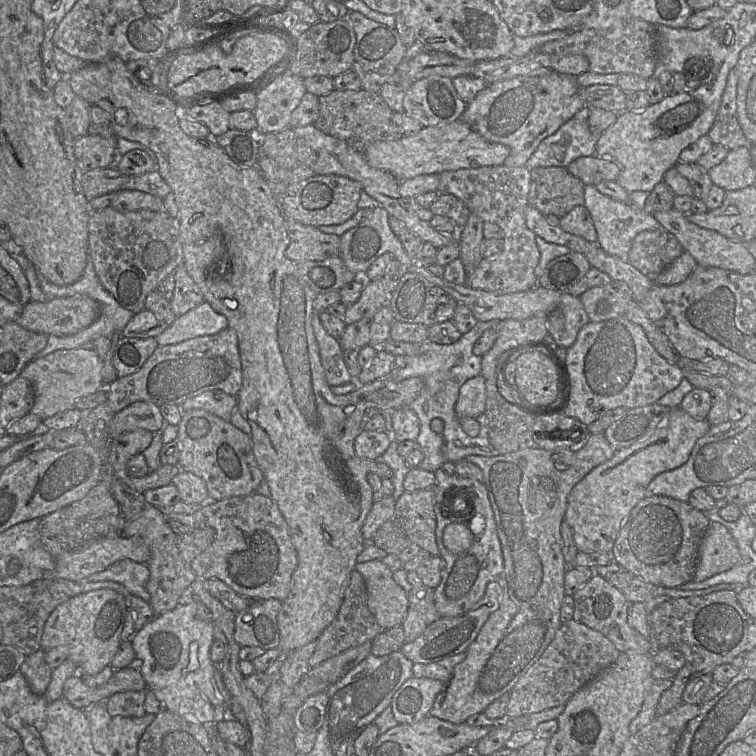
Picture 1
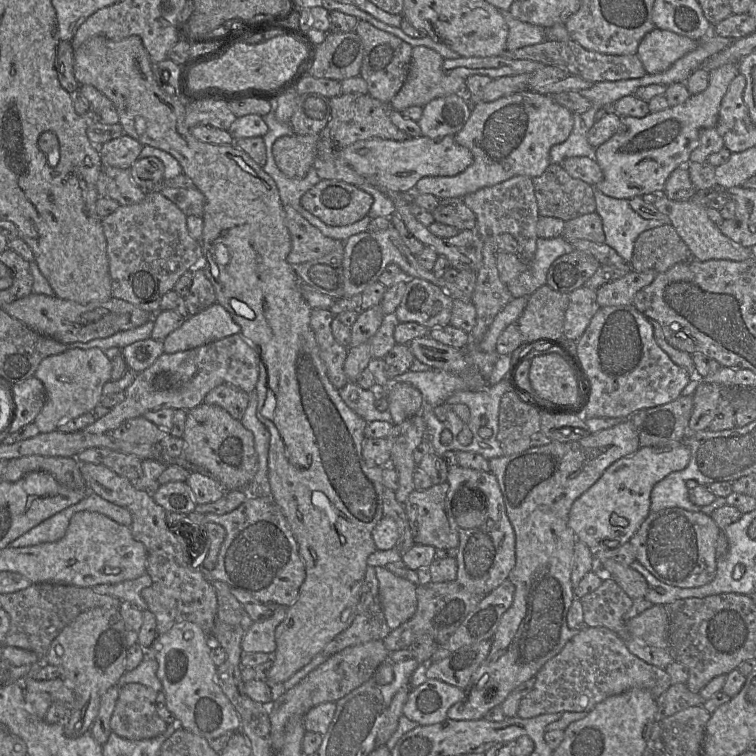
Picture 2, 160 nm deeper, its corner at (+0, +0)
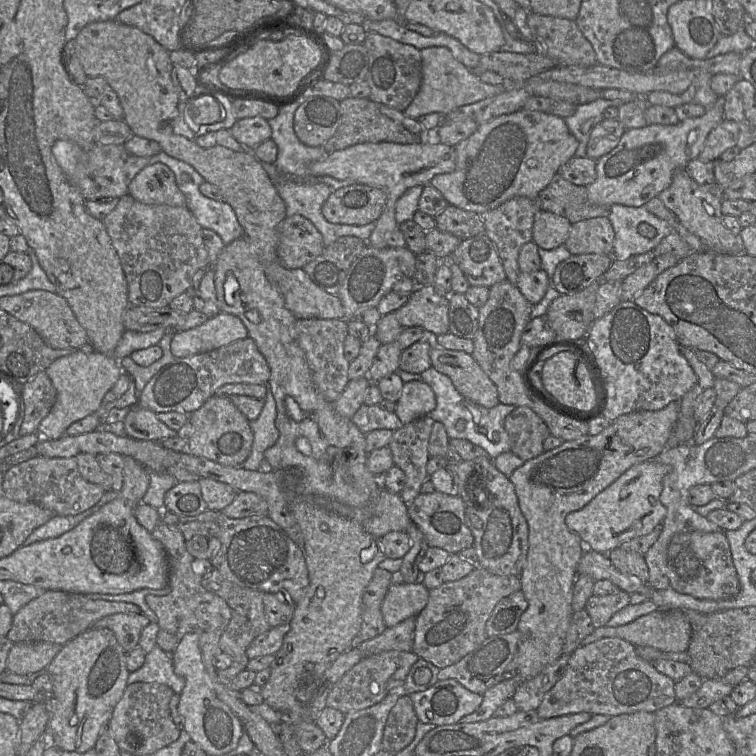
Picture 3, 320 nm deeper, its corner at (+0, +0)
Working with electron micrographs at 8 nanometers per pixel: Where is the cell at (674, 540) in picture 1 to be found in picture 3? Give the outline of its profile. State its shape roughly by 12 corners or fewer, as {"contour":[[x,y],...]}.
{"contour":[[722,530],[675,534],[675,591],[728,600],[740,592]]}

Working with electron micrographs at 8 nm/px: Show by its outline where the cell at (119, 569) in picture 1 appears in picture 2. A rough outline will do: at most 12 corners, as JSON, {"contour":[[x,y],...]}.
{"contour":[[148,573],[116,584],[92,589],[110,595],[141,611],[148,604],[141,596],[152,585]]}

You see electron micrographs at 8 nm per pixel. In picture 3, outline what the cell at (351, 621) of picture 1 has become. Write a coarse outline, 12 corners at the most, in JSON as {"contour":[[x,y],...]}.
{"contour":[[374,571],[362,597],[362,624],[352,648],[386,630],[381,605],[392,573]]}

